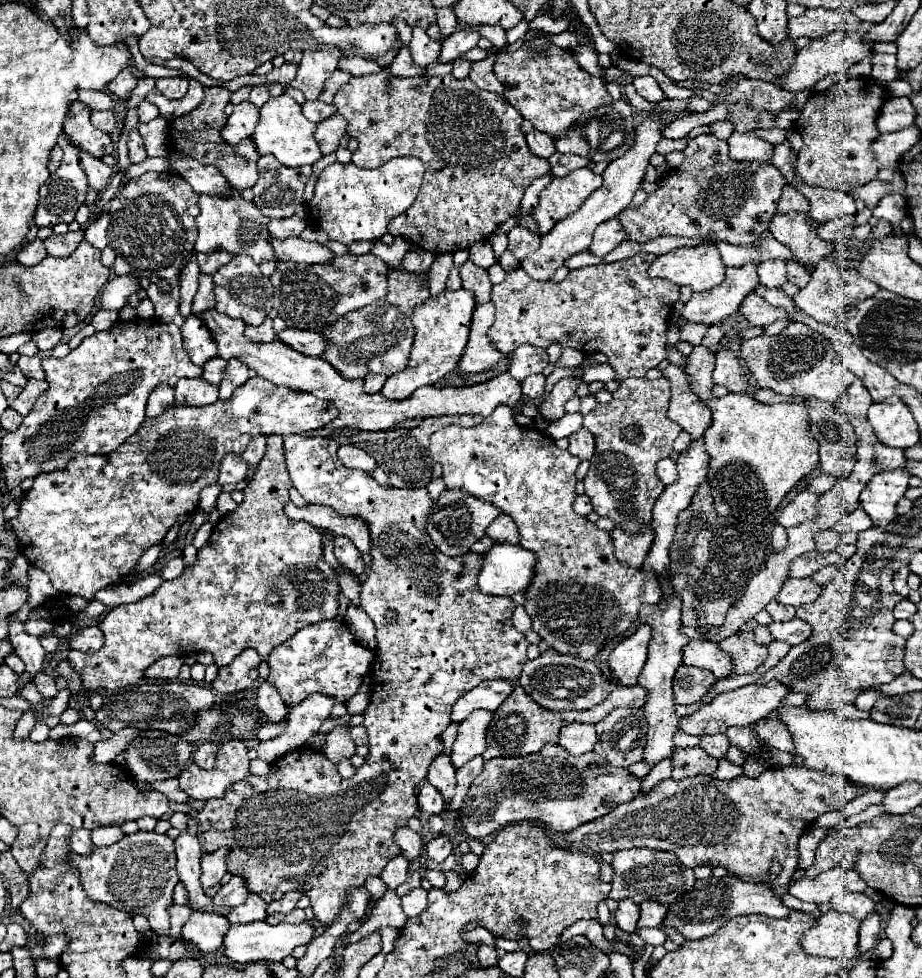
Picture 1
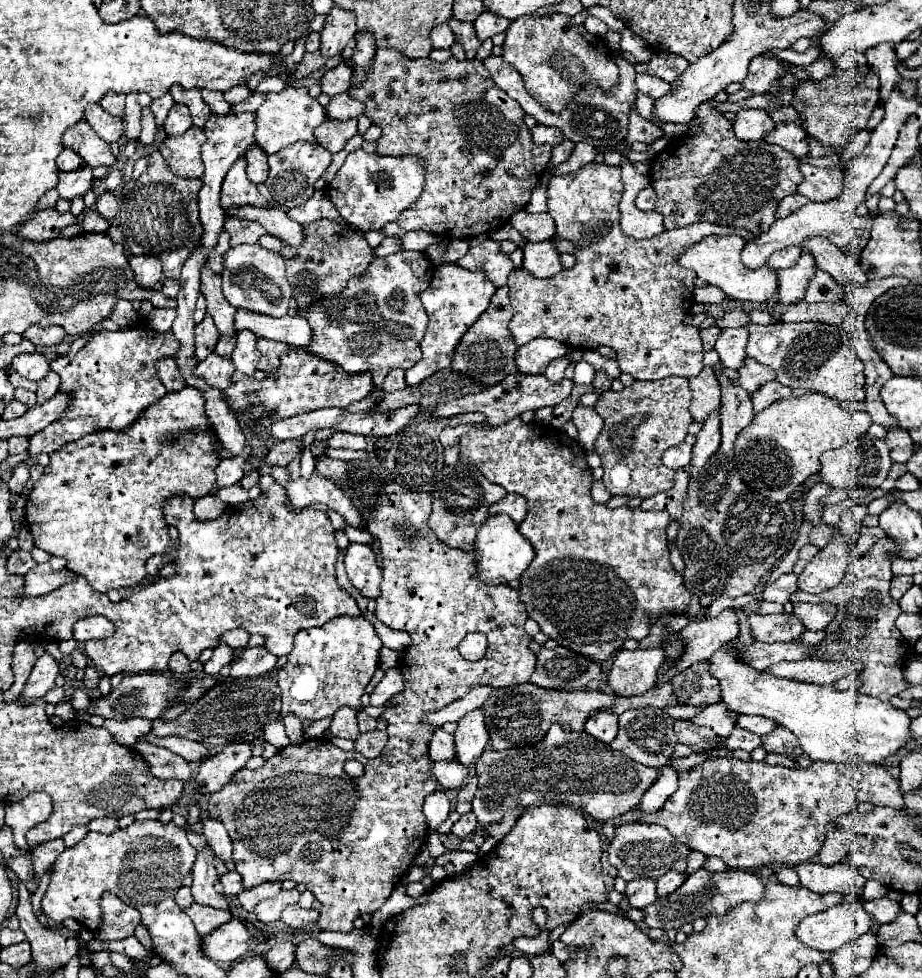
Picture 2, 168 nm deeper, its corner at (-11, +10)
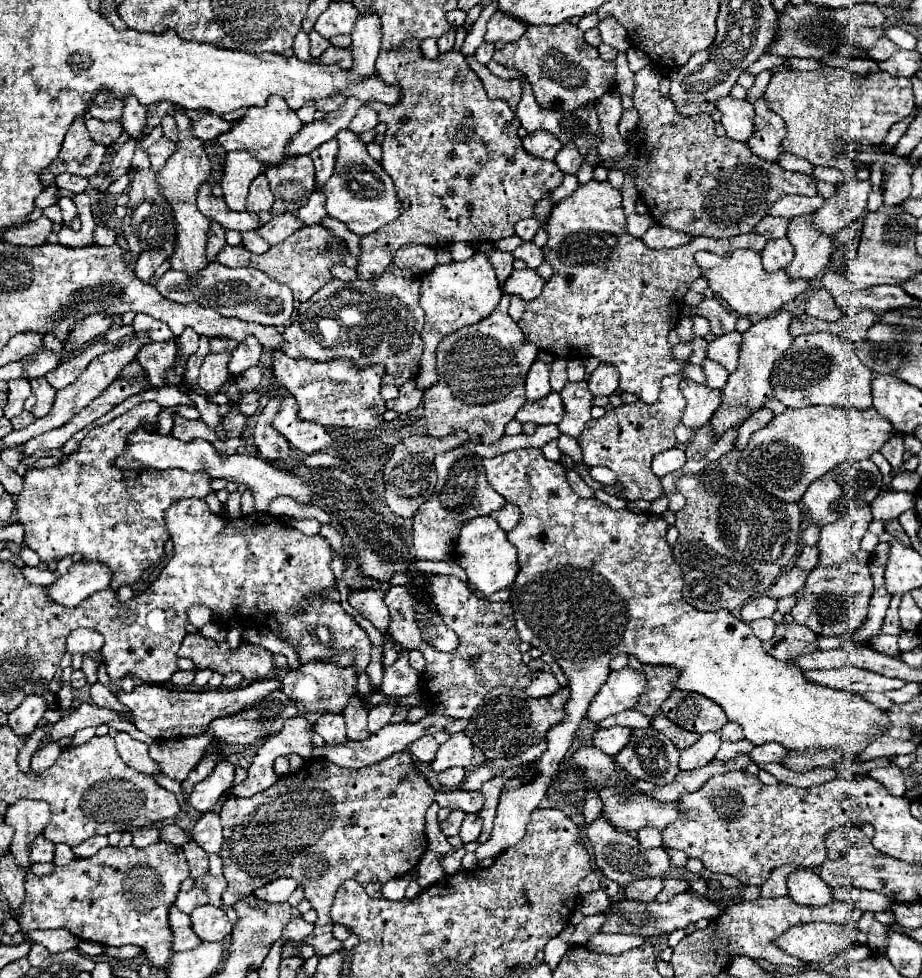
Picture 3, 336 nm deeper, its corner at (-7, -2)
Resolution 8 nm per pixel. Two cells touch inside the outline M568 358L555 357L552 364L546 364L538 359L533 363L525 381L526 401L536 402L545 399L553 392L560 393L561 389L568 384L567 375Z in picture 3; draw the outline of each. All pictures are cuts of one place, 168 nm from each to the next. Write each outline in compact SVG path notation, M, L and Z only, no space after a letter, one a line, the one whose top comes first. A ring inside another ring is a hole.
M555 357L550 364L550 383L554 392L560 393L561 389L568 384L567 375L568 358Z
M538 359L533 363L525 381L526 401L536 402L554 392L550 383L550 364Z

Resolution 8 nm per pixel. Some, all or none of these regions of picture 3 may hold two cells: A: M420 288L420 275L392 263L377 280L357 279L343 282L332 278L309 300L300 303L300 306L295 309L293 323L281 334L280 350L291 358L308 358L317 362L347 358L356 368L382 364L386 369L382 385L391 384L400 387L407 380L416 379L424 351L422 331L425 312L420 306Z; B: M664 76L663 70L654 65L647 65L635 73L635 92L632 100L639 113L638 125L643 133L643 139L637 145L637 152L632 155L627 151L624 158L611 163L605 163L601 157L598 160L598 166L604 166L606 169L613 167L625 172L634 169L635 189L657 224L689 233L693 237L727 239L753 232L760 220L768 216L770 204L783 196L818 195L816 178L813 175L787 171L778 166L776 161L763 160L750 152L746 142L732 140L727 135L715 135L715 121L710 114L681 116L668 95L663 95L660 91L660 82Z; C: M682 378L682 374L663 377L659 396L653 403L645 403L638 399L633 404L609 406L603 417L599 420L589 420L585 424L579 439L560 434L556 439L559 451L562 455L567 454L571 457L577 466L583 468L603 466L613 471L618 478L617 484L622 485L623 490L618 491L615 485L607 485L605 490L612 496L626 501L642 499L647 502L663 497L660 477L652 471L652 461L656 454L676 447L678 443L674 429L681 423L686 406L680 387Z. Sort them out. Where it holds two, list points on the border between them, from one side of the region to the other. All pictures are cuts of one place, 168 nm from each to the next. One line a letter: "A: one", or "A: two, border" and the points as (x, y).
A: one
B: one
C: two, border (578, 439), (577, 443), (582, 460), (587, 467)

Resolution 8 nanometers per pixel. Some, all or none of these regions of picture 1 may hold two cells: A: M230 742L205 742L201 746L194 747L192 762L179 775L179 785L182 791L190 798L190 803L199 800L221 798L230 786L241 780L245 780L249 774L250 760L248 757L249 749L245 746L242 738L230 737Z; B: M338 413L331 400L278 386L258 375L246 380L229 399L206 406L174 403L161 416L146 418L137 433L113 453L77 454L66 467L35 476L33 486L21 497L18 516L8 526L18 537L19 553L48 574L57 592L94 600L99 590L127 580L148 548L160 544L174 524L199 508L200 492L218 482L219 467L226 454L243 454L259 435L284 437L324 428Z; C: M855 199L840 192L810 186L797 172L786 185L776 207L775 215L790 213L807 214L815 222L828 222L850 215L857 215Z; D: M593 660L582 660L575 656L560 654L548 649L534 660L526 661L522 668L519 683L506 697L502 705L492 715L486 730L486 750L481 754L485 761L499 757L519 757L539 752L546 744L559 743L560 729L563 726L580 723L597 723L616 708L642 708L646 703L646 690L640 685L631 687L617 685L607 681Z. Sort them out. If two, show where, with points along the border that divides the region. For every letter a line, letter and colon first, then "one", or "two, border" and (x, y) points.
A: two, border (222, 742), (216, 750), (214, 763), (210, 768), (203, 769), (195, 762), (192, 762)
B: one
C: two, border (789, 185), (797, 189), (807, 199), (809, 204), (807, 213)
D: two, border (518, 683), (539, 705), (553, 710), (580, 710), (592, 707), (603, 699), (616, 684)

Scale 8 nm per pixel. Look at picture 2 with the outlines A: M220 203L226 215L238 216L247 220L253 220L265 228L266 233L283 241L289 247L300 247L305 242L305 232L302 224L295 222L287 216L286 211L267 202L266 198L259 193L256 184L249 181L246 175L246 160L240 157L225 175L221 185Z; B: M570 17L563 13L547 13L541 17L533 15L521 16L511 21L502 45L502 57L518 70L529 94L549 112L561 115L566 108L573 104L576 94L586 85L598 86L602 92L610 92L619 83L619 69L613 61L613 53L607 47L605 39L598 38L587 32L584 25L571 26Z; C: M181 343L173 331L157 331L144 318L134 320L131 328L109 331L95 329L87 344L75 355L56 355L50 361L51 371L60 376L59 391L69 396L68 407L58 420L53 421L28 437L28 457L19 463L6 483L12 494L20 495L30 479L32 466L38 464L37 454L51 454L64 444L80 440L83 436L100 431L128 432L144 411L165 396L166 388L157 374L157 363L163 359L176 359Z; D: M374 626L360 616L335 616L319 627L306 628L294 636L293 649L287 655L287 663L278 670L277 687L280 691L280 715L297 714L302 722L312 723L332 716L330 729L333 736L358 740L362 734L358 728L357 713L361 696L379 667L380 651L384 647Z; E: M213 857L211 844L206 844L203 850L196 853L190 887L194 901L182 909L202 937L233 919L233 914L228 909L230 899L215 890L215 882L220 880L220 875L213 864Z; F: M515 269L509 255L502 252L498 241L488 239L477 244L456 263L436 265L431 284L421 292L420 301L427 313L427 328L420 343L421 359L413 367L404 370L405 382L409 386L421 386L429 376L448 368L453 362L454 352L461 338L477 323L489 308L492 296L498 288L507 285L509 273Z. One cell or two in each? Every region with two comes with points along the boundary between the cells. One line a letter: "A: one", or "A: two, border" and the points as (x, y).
A: two, border (274, 206), (263, 208), (245, 205), (233, 207), (226, 211)
B: one
C: one
D: two, border (358, 710), (348, 706), (341, 706), (331, 715)
E: two, border (194, 900), (196, 903), (227, 909)
F: two, border (456, 262), (458, 265), (471, 271), (480, 270), (497, 288)

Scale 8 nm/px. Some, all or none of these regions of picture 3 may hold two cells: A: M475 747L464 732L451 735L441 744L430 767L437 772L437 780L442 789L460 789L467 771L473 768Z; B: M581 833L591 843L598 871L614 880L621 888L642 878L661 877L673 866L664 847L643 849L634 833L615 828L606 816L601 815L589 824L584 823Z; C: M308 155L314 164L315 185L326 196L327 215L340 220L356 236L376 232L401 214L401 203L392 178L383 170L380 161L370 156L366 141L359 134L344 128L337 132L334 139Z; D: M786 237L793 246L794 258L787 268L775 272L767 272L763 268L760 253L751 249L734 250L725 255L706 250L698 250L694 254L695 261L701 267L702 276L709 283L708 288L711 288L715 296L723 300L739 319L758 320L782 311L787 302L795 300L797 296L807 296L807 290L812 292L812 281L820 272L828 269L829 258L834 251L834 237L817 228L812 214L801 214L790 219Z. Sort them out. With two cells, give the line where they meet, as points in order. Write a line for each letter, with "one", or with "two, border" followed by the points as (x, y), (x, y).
A: two, border (467, 770), (460, 766), (453, 766), (438, 773)
B: one
C: two, border (334, 139), (337, 142), (337, 150), (334, 157), (333, 171), (321, 188)
D: two, border (786, 268), (785, 270), (794, 278), (803, 277), (811, 281)

